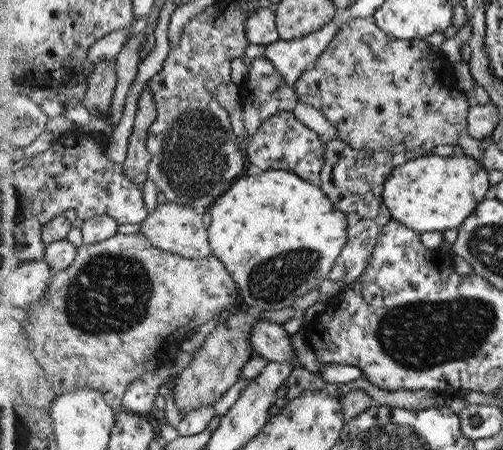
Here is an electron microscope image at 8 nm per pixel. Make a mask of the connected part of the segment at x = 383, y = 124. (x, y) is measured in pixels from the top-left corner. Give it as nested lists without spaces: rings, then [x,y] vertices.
[[[372,16],[356,17],[341,24],[341,31],[337,31],[337,34],[333,37],[333,41],[329,43],[329,46],[326,47],[326,51],[319,57],[317,65],[305,69],[305,73],[301,75],[301,79],[297,79],[294,85],[294,91],[299,101],[321,111],[323,117],[326,117],[329,123],[337,127],[337,139],[344,141],[353,149],[366,149],[367,151],[374,151],[374,153],[378,151],[388,151],[392,153],[393,157],[399,160],[405,151],[422,154],[425,153],[425,151],[429,151],[429,149],[433,149],[433,147],[451,144],[452,146],[459,145],[459,147],[464,150],[465,155],[481,161],[480,157],[483,155],[484,147],[480,140],[471,137],[471,135],[467,133],[467,111],[470,110],[467,109],[465,94],[457,89],[456,71],[453,65],[454,63],[449,62],[443,52],[429,45],[423,38],[413,40],[391,39],[374,21]]]

